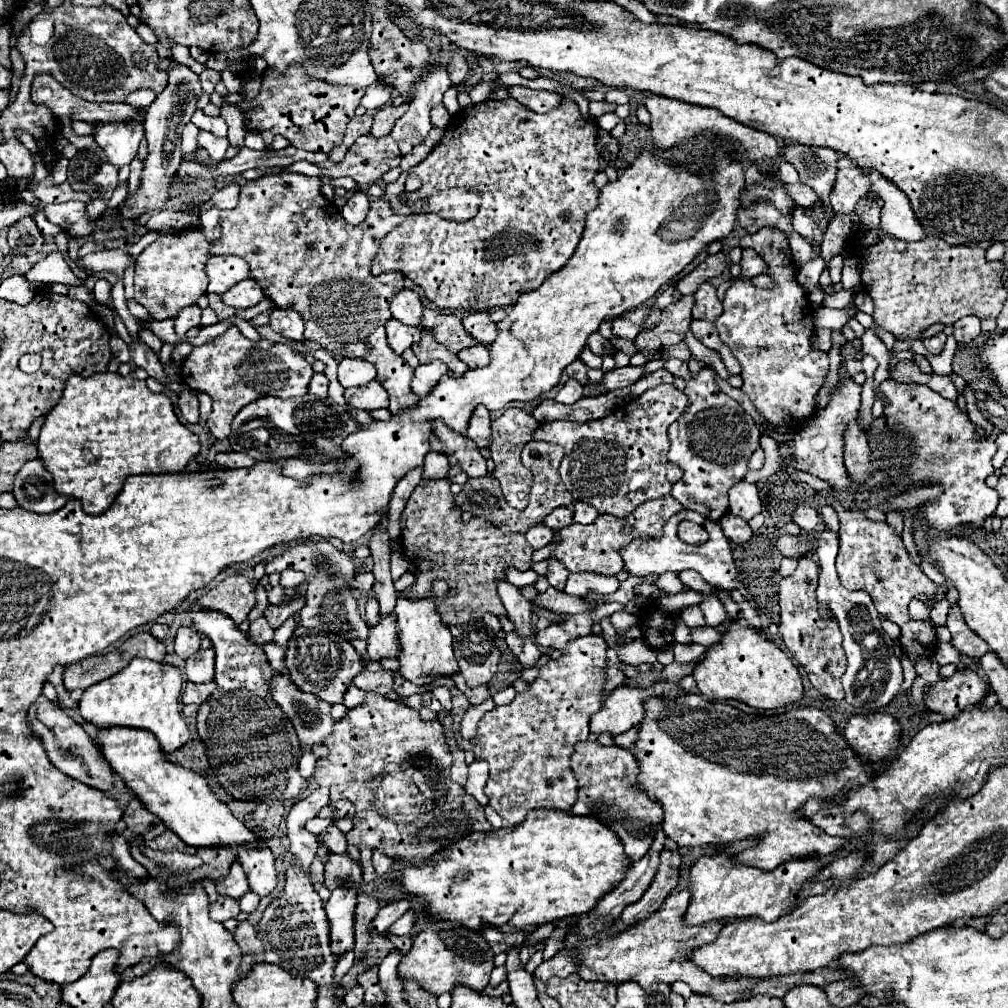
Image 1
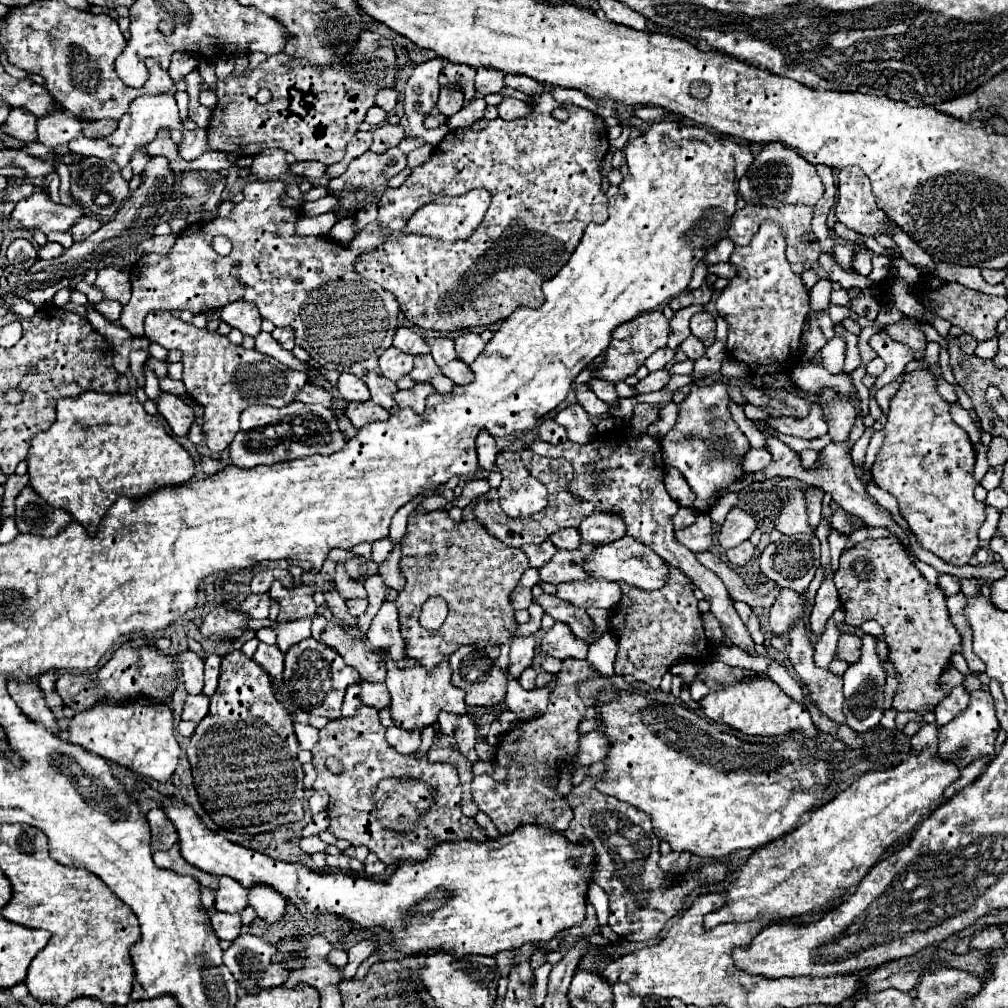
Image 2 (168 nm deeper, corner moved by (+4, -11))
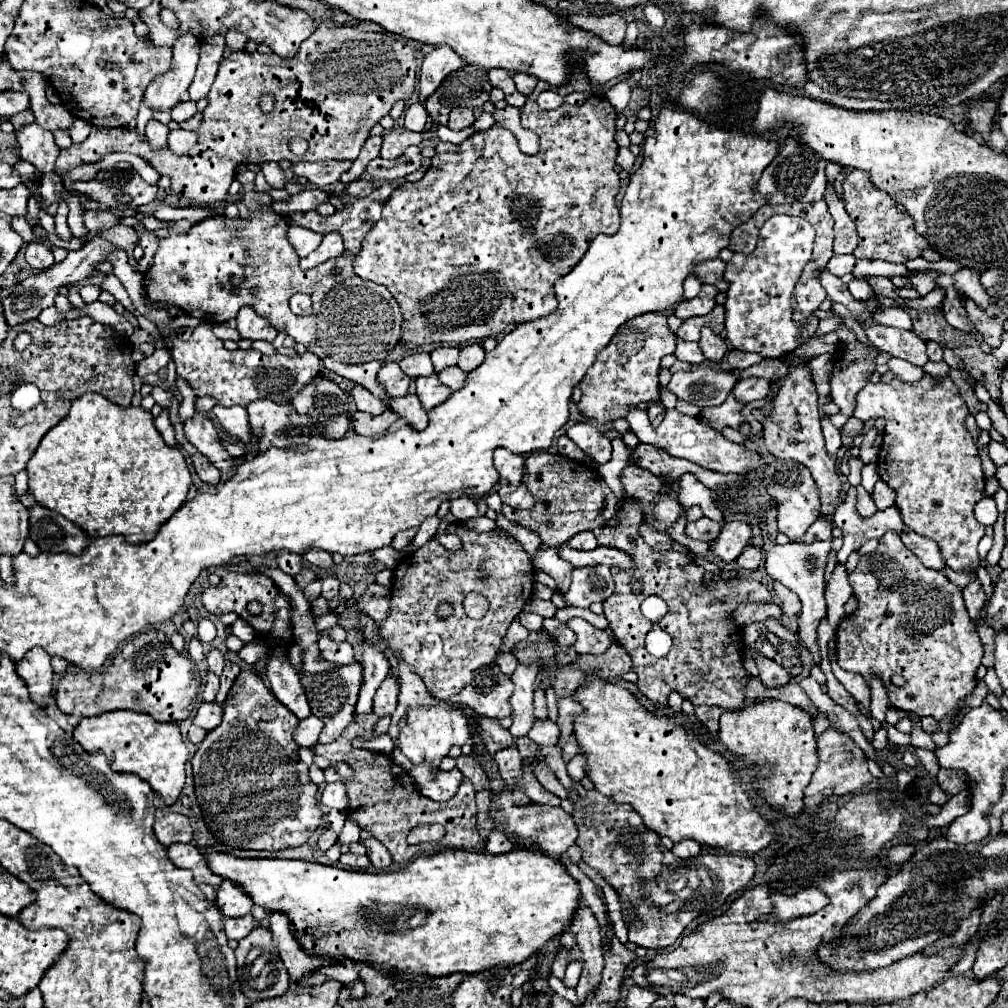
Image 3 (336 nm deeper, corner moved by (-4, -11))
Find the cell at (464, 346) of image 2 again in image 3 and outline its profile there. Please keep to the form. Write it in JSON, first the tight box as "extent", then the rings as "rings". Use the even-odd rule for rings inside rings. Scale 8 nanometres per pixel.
{"extent":[458,344,486,372],"rings":[[[480,344],[462,346],[460,358],[458,358],[458,368],[464,372],[472,372],[480,362],[484,362],[484,356],[486,356],[486,352],[482,350]]]}

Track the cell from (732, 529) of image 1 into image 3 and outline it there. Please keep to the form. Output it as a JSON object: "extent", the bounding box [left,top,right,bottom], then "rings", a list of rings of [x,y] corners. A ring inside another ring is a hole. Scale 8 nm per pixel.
{"extent":[738,546,762,570],"rings":[[[746,546],[742,550],[742,554],[738,556],[738,566],[746,568],[746,570],[756,570],[762,564],[762,550],[754,548],[754,546]]]}

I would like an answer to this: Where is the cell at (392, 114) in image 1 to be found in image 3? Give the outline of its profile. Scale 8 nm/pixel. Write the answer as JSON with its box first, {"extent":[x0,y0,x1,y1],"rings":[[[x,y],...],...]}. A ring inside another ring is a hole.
{"extent":[382,128,422,158],"rings":[[[392,128],[390,132],[384,134],[384,142],[382,142],[382,158],[398,158],[404,154],[404,150],[408,146],[418,146],[422,142],[422,134],[418,132],[410,132],[406,128]]]}

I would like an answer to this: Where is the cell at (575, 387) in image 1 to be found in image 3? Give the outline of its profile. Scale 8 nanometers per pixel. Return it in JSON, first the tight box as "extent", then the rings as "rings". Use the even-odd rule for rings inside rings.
{"extent":[566,422,612,464],"rings":[[[578,422],[574,426],[568,428],[566,436],[586,454],[592,456],[592,460],[596,460],[598,464],[606,464],[612,456],[612,446],[610,440],[598,432],[598,428],[590,422]]]}

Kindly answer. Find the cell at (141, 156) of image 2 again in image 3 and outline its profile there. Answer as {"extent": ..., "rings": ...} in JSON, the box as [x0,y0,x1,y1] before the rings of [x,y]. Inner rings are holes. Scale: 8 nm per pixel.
{"extent":[146,120,168,148],"rings":[[[150,120],[146,124],[146,138],[152,144],[152,148],[164,148],[166,136],[168,136],[168,126],[164,126],[162,122]]]}

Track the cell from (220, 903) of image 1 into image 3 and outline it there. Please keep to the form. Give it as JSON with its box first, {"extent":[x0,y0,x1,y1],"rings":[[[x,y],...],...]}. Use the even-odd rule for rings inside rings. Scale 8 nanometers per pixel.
{"extent":[224,914,254,940],"rings":[[[246,914],[246,916],[240,916],[240,918],[226,918],[224,926],[226,926],[226,936],[228,938],[242,940],[254,928],[254,918],[252,918],[252,914]]]}

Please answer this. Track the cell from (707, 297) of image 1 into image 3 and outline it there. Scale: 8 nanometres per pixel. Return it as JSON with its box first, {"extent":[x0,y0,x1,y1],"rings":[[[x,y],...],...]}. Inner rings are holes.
{"extent":[698,328,726,362],"rings":[[[704,328],[702,338],[700,338],[698,344],[700,344],[702,354],[704,354],[706,360],[710,360],[710,362],[720,362],[720,360],[724,358],[724,354],[726,354],[726,344],[724,344],[724,340],[722,340],[720,336],[716,336],[710,328]]]}

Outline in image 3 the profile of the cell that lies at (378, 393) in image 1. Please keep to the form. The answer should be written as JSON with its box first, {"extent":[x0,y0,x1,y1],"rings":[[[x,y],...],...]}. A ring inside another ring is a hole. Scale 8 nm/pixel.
{"extent":[352,408,398,436],"rings":[[[390,408],[380,416],[370,416],[370,414],[364,414],[364,412],[356,412],[354,418],[352,418],[352,426],[354,426],[356,434],[376,436],[376,434],[386,432],[396,420],[398,420],[398,414],[392,412]]]}

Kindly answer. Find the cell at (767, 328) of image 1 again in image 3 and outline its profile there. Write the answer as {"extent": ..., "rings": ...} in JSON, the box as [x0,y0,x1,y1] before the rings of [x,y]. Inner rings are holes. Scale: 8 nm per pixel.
{"extent":[724,216,818,358],"rings":[[[772,216],[760,230],[758,246],[750,256],[744,254],[734,254],[732,260],[726,266],[724,280],[730,284],[726,290],[726,334],[730,344],[736,350],[742,352],[758,352],[764,358],[786,358],[790,356],[802,342],[814,336],[814,330],[818,326],[818,318],[810,316],[808,324],[804,328],[796,326],[792,322],[792,310],[790,310],[790,298],[796,286],[796,280],[804,268],[804,264],[812,256],[812,244],[814,244],[814,228],[808,224],[804,218],[796,216]]]}

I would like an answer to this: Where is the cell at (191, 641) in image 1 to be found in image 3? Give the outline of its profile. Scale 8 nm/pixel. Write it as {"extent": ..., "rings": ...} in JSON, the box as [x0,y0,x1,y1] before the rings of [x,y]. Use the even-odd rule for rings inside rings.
{"extent":[202,674,220,702],"rings":[[[208,674],[208,682],[204,686],[204,694],[202,694],[202,700],[204,702],[214,702],[216,700],[216,692],[218,692],[220,684],[218,684],[218,676],[216,674]]]}

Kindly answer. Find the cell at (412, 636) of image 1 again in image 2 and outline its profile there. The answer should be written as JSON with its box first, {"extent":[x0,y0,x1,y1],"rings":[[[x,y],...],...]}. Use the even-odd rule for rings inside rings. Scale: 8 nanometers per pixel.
{"extent":[386,656,466,730],"rings":[[[386,656],[386,666],[388,666],[388,678],[386,678],[386,686],[390,690],[392,702],[390,702],[390,710],[392,710],[392,718],[394,724],[406,730],[412,728],[424,728],[428,724],[434,724],[438,720],[438,712],[446,710],[452,714],[464,714],[466,712],[466,704],[464,704],[464,692],[462,688],[456,688],[450,678],[452,678],[452,668],[450,664],[444,660],[438,666],[434,666],[432,670],[420,666],[418,660],[404,656],[402,660],[404,666],[394,664],[394,660],[390,656]]]}

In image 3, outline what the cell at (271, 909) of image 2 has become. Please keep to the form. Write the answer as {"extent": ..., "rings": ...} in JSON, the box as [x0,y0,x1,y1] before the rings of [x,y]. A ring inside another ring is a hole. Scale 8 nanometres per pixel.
{"extent":[270,912,324,984],"rings":[[[270,912],[270,930],[274,936],[276,950],[290,974],[290,980],[298,984],[304,976],[310,976],[312,972],[320,970],[324,966],[322,958],[308,956],[300,944],[296,942],[292,930],[290,930],[290,920],[282,912]]]}

